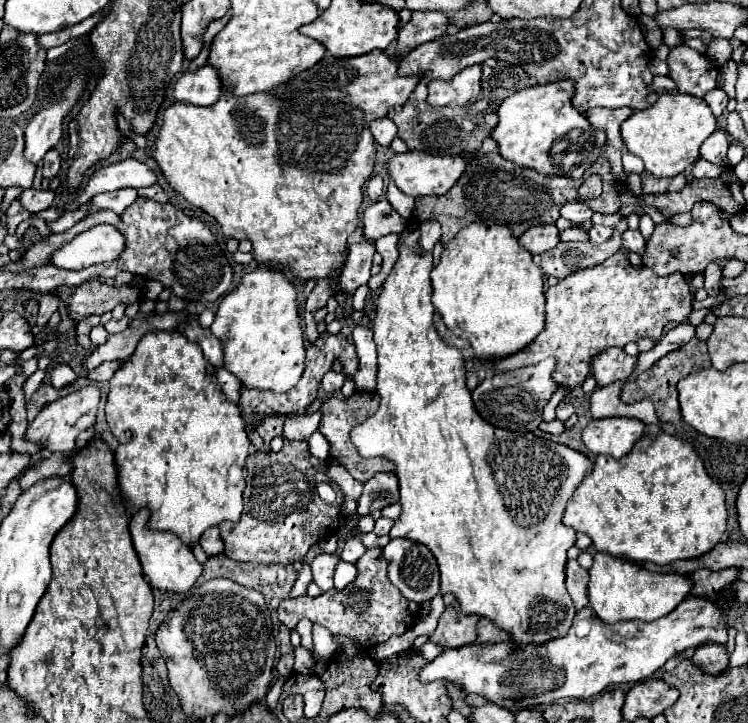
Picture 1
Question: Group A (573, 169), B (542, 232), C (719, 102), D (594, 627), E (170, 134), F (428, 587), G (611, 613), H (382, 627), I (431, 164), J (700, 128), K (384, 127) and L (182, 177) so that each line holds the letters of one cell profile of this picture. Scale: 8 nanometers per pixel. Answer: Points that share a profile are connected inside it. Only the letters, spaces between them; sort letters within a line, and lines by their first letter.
A
B
C
D
E L
F
G
H
I
J
K

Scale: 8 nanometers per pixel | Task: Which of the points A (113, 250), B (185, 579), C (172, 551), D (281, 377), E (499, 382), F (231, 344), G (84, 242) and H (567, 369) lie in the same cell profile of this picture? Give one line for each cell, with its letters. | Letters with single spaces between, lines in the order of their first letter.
A G
B C
D F
E
H

